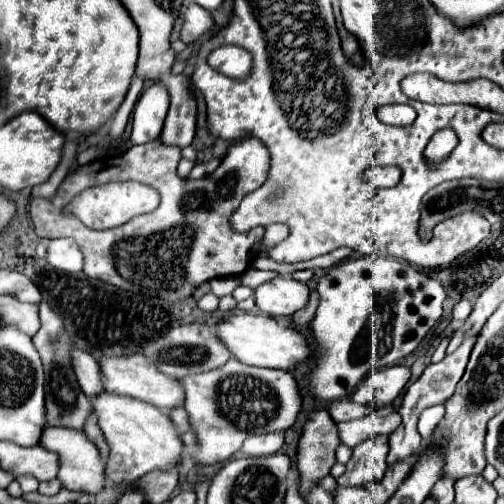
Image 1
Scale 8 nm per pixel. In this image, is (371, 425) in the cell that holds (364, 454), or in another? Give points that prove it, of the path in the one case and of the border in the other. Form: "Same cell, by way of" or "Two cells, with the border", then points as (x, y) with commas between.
Two cells, with the border (354, 448), (356, 448), (356, 446), (359, 446), (360, 444), (366, 443), (366, 440), (371, 440), (381, 435), (389, 435)

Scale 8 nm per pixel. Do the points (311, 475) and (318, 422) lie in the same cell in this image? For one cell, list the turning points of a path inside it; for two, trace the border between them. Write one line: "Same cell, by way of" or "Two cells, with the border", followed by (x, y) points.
Same cell, by way of (306, 449)

